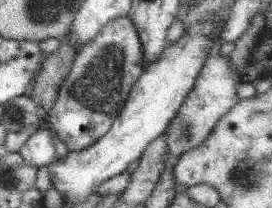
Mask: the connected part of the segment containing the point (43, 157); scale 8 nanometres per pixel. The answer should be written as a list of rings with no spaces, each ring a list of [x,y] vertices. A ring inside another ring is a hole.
[[[36,129],[18,153],[26,165],[38,169],[48,167],[57,160],[56,146],[49,129]]]

